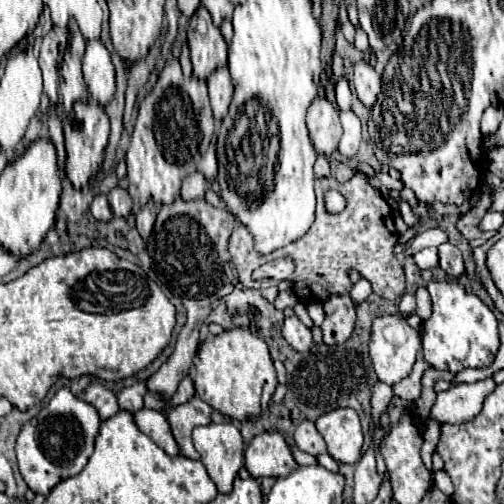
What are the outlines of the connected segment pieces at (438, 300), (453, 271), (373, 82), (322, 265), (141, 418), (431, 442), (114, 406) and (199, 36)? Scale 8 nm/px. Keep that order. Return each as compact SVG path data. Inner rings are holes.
M430 280L428 292L432 296L432 316L422 324L424 360L432 368L450 372L490 366L500 346L498 320L492 310L458 280Z
M446 242L446 244L438 246L438 252L440 252L440 268L444 272L448 272L450 276L458 278L464 272L464 264L462 264L460 250L454 244Z
M358 62L354 66L354 86L360 102L366 108L372 108L382 90L382 80L368 62Z
M356 172L348 182L340 184L334 178L320 178L316 180L316 220L310 226L310 230L294 240L292 244L278 248L270 254L258 254L258 250L254 250L254 236L248 232L248 228L244 224L236 224L232 236L230 236L230 256L232 262L238 270L240 282L244 286L256 288L258 282L252 280L252 272L262 266L264 262L270 262L274 258L282 258L282 256L292 256L296 270L292 276L294 282L294 292L298 296L300 302L304 304L312 304L312 302L324 302L328 296L334 294L349 294L353 285L350 285L350 270L358 270L362 274L362 278L370 280L372 290L386 298L386 300L394 300L398 296L402 296L404 292L404 270L400 266L400 262L394 256L394 246L398 242L398 232L394 228L394 220L392 220L392 208L388 206L388 202L382 198L380 192L376 192L360 172ZM328 188L336 188L338 192L342 192L342 196L346 198L346 208L344 212L332 216L324 210L324 190Z
M142 408L142 410L134 412L134 420L136 420L136 426L146 436L150 436L152 442L156 446L160 446L168 456L178 456L178 444L170 432L170 424L168 424L166 416L162 416L156 410Z
M426 420L424 428L422 428L422 438L424 438L424 452L422 452L422 458L424 458L424 464L428 470L432 470L432 452L440 440L440 424L434 422L434 420Z
M100 382L90 384L86 388L86 392L84 392L84 398L92 406L96 406L96 410L98 410L98 414L100 414L102 420L108 420L110 416L114 416L120 410L118 396L112 390L108 390L106 386L102 386Z
M200 6L190 18L188 48L194 76L198 80L206 80L212 70L226 64L228 46L220 30L212 24L212 18L204 6Z

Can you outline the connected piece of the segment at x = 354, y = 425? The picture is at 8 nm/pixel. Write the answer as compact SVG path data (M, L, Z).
M332 410L316 420L316 428L326 440L328 452L338 462L356 464L362 452L362 428L356 410Z

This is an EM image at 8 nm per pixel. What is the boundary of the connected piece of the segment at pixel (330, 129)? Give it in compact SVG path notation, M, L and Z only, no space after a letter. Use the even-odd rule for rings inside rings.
M316 98L308 108L306 124L316 152L330 156L338 148L342 136L338 110L326 98Z

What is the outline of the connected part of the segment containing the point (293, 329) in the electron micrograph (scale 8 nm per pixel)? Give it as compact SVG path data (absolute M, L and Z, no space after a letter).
M290 316L284 320L282 326L282 336L286 338L286 342L298 350L298 352L306 352L312 346L312 334L310 328L306 328L298 316Z

